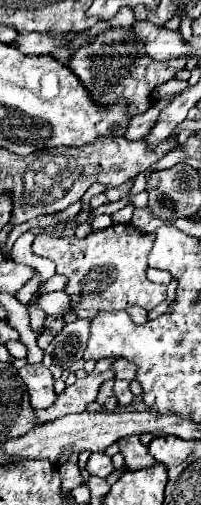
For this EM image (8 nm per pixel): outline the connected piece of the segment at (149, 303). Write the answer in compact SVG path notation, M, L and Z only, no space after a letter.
M111 225L89 233L85 239L77 237L47 237L37 235L33 253L55 261L57 273L69 277L67 293L71 293L73 309L119 311L139 305L147 311L157 307L167 297L165 285L155 285L145 277L147 255L153 247L153 233L143 233L133 225Z

